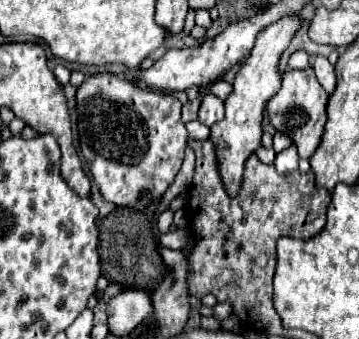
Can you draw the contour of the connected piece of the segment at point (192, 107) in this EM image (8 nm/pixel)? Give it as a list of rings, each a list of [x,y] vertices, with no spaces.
[[[200,92],[200,96],[198,96],[198,100],[184,104],[184,108],[182,108],[182,120],[184,120],[184,122],[190,122],[190,120],[196,120],[196,118],[198,118],[196,112],[198,112],[200,100],[202,100],[202,92]]]

